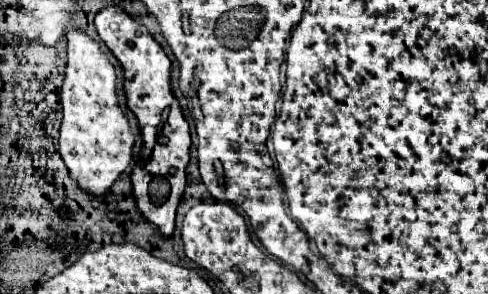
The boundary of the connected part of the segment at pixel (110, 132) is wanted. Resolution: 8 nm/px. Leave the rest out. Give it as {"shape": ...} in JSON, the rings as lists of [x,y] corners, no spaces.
{"shape":[[[74,28],[68,38],[68,64],[62,96],[62,126],[60,126],[60,156],[78,186],[90,194],[104,194],[114,180],[134,160],[134,134],[116,96],[116,70],[108,56],[100,50],[86,30]]]}

